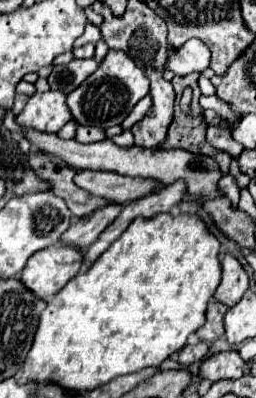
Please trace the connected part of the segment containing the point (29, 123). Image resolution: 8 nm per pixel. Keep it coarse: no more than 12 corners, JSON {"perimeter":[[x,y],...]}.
{"perimeter":[[35,92],[17,124],[59,132],[71,120],[59,92]]}

